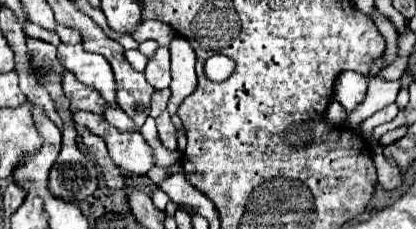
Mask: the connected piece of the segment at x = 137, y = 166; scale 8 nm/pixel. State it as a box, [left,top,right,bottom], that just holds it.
[73,111,153,175]

